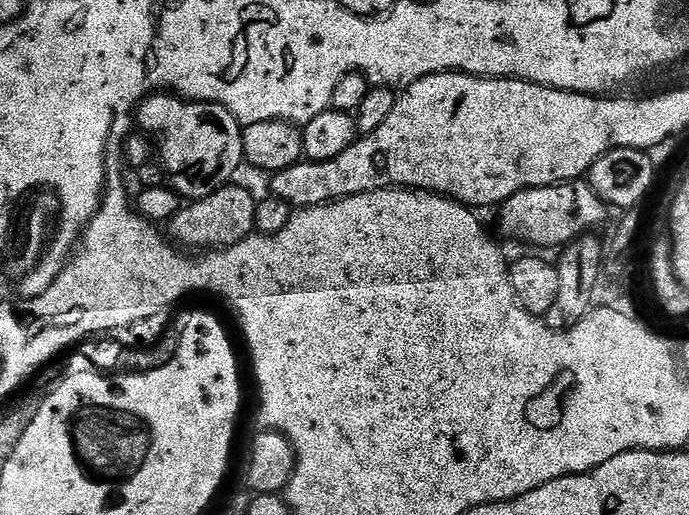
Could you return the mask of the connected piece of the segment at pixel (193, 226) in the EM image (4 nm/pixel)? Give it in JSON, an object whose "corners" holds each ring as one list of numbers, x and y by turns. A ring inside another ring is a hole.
{"corners":[[237,182,223,184,214,194,210,194,201,200,193,200,185,203,178,214,170,221,172,228,171,239,184,250,215,250,217,248,229,248,246,237,253,235,256,223,257,197,252,196,248,188,243,188]]}

